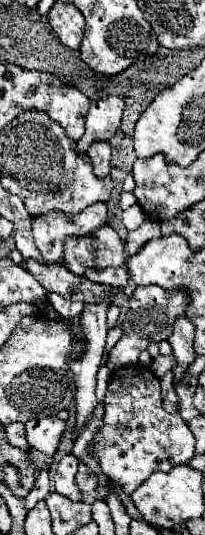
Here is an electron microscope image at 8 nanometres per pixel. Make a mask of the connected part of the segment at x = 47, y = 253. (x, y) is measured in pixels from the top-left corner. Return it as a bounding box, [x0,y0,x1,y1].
[33,202,107,262]

